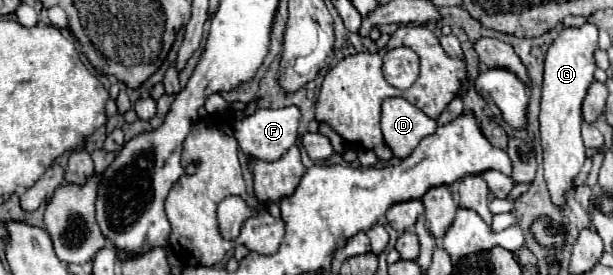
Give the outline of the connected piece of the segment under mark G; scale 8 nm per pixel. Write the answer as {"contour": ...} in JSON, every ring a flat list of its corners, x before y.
{"contour":[[585,23,583,27,569,27,565,31,559,33,559,37,555,39,555,43,551,45,551,49,547,51,545,57,545,79,543,79,543,97,541,97,541,113,539,113,539,121,541,121,541,145,543,145,543,169,545,169,545,183,551,195,551,203,561,209,565,207,567,195,573,191,573,181,577,179,583,163,585,163,585,147,581,141,581,103,585,99,585,93,589,89,589,85,595,81,593,73,595,73,595,59,593,53,597,49,597,27,591,23]]}

